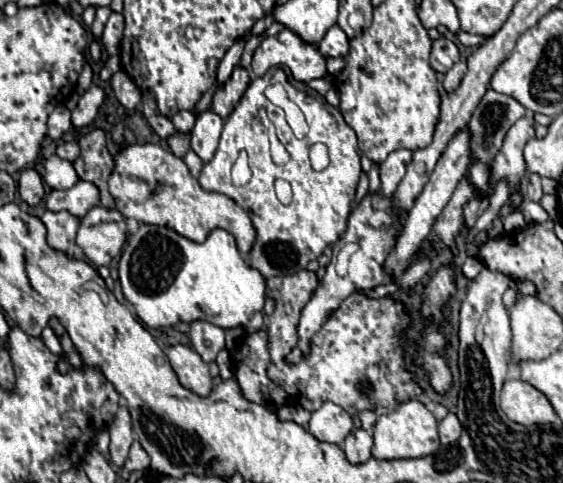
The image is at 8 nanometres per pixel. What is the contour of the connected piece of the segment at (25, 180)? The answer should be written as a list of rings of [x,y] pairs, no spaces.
[[[24,170],[18,180],[18,192],[28,206],[40,204],[44,198],[44,182],[40,174],[36,170]]]

